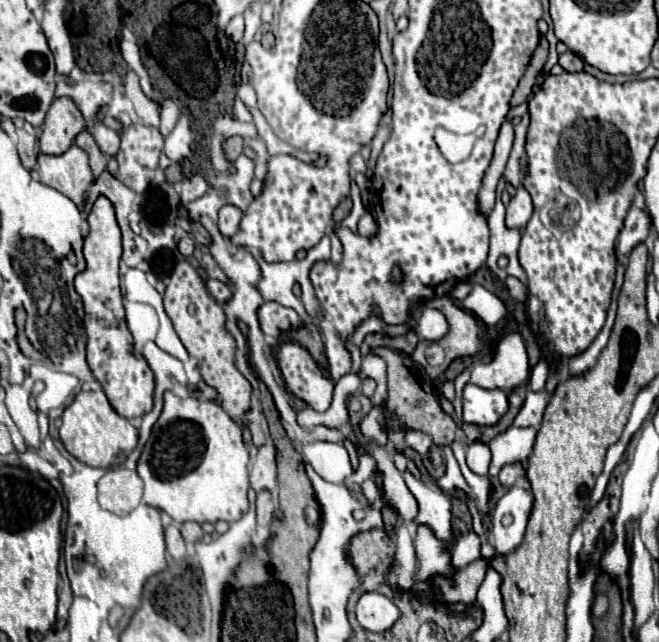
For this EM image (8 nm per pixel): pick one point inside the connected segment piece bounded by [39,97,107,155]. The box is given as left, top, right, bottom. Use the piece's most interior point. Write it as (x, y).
(63, 121)

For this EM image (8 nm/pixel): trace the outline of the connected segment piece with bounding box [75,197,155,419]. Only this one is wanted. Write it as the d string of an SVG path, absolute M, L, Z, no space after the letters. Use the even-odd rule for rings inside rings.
M97 197L87 215L89 235L85 237L83 255L87 269L75 277L75 291L85 305L85 331L87 331L87 363L101 383L113 409L125 417L141 417L153 409L153 371L147 361L135 353L133 339L125 323L123 297L119 287L119 259L121 259L121 231L107 197Z

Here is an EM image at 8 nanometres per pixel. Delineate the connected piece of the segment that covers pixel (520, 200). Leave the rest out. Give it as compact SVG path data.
M519 185L515 195L511 197L511 203L507 205L507 225L521 229L531 219L531 213L533 213L531 197L529 197L527 189L523 185Z

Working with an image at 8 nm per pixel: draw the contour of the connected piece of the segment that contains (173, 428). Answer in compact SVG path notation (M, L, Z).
M165 391L163 399L165 399L165 405L163 405L161 417L153 425L151 437L145 443L141 457L137 461L137 471L145 481L143 503L169 513L171 519L177 523L185 523L185 521L215 523L219 519L233 523L241 519L241 515L249 507L249 501L247 501L249 453L241 437L241 427L215 401L203 401L195 397L181 399L171 391Z

